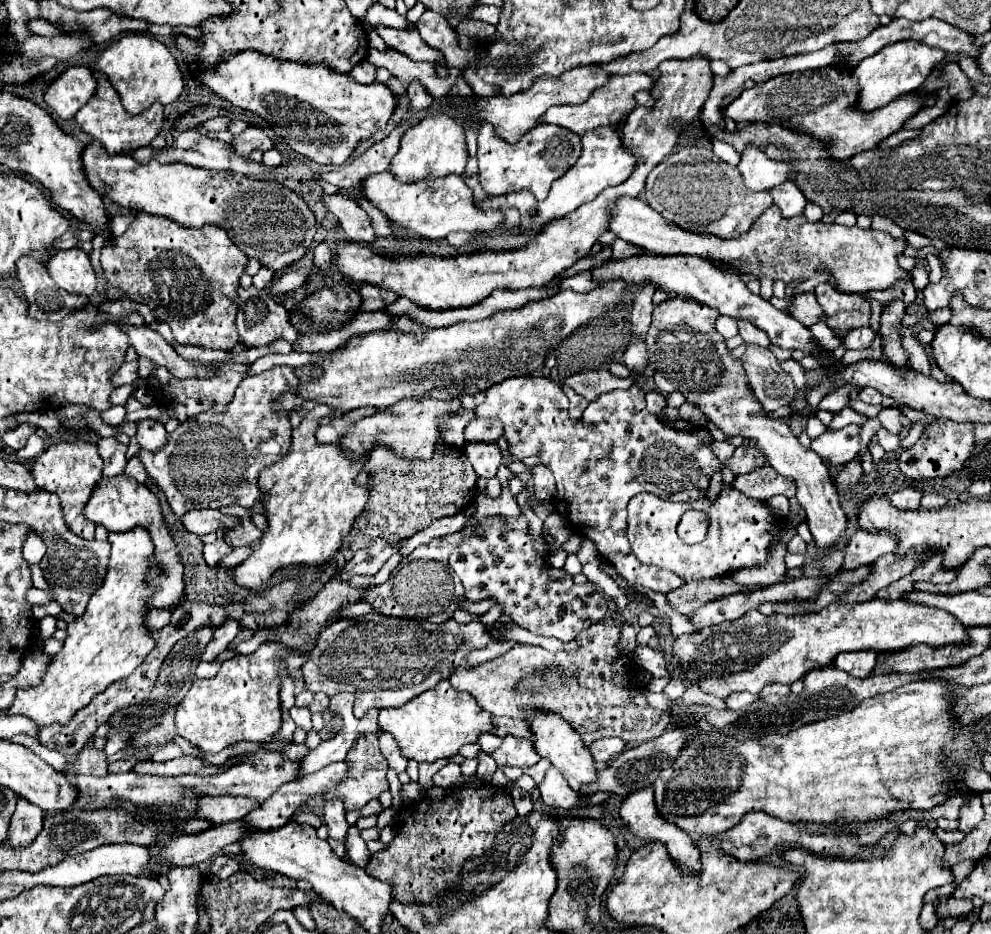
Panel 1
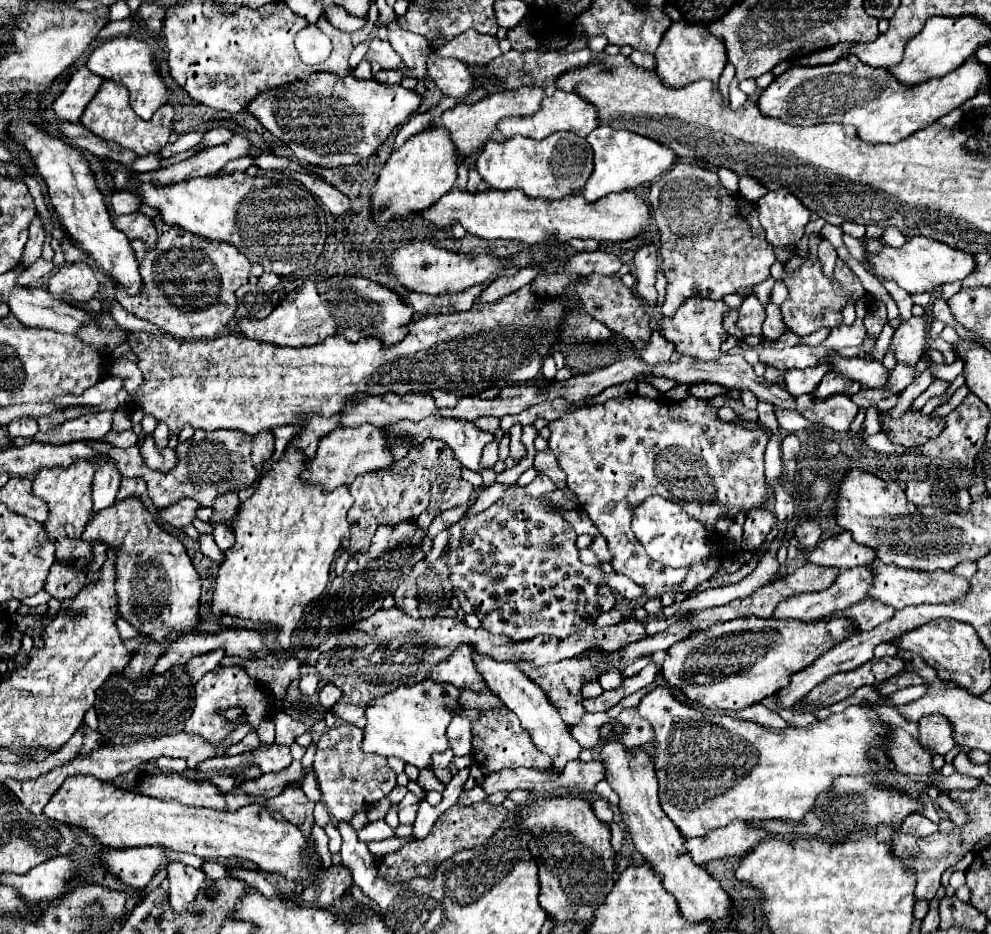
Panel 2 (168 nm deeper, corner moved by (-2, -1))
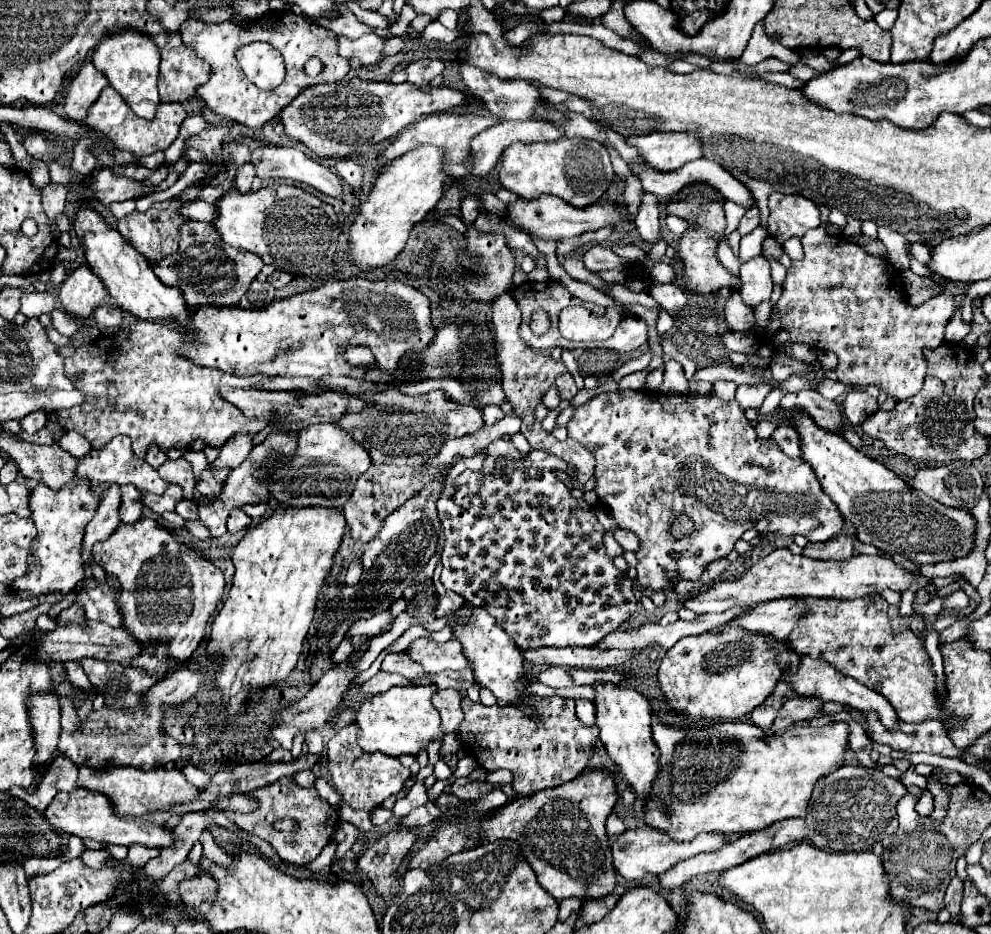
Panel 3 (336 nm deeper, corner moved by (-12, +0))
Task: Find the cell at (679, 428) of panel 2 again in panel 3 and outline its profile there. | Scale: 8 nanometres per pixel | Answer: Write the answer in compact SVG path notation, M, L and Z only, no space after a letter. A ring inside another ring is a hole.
M632 389L614 391L614 393L600 393L592 401L584 403L582 407L578 407L574 411L572 419L568 421L568 437L582 443L584 447L588 447L588 451L596 459L596 469L594 469L596 487L594 487L594 491L596 491L602 507L606 507L606 511L616 519L620 529L628 529L640 539L640 547L636 551L636 557L638 557L638 565L636 565L638 579L636 581L640 583L640 587L650 589L650 591L668 593L682 579L698 581L710 563L726 557L734 549L734 543L740 539L740 535L746 529L756 529L758 533L778 533L780 531L782 535L804 535L804 537L808 537L808 541L820 543L820 541L828 541L828 539L836 537L844 525L840 511L836 509L836 505L832 505L832 499L824 493L816 475L810 471L810 465L804 459L798 459L798 457L792 459L786 453L782 453L782 449L776 445L776 441L760 439L756 435L754 427L750 425L750 421L744 417L744 409L738 405L736 399L724 401L724 399L716 397L714 393L708 393L708 395L664 395L664 393L632 391ZM674 513L686 513L694 521L696 531L692 531L692 537L684 537L684 541L672 541L672 537L668 537L668 521L672 519Z

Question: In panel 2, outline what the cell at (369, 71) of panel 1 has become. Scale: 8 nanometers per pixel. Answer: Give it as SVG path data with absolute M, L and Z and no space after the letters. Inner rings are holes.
M382 70L382 72L378 72L376 76L374 76L378 82L386 82L386 84L398 84L402 78L404 78L404 74L400 72L400 70Z

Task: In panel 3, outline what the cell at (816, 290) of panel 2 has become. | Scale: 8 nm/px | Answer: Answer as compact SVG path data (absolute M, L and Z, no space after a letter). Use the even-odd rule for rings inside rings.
M824 227L810 229L802 245L804 259L792 261L782 283L782 297L764 331L766 339L760 341L774 349L774 345L790 343L790 333L798 333L798 341L838 355L838 381L860 387L878 385L898 401L914 397L928 369L924 349L944 343L946 323L960 297L946 289L914 309L906 303L902 275L886 259L868 255L842 235L828 235Z

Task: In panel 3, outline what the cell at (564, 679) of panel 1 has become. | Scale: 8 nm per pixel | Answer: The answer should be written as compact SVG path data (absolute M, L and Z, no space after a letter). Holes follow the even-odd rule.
M418 639L408 647L410 657L424 667L426 673L442 673L446 669L472 669L472 661L464 655L460 641L434 643L430 639Z

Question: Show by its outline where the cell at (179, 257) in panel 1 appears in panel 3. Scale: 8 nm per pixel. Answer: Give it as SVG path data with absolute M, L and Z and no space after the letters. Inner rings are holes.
M186 221L178 233L178 249L172 255L154 261L152 269L164 285L178 287L184 295L184 301L188 301L188 311L196 313L196 309L202 309L204 305L238 307L240 297L258 277L262 265L262 259L254 253L224 245L210 223Z

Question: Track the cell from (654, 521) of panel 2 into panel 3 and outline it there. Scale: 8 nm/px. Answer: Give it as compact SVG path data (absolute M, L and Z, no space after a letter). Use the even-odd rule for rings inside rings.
M676 513L674 519L672 519L672 525L670 525L670 535L674 539L682 539L686 535L690 535L694 529L694 523L688 519L688 515L684 513Z

